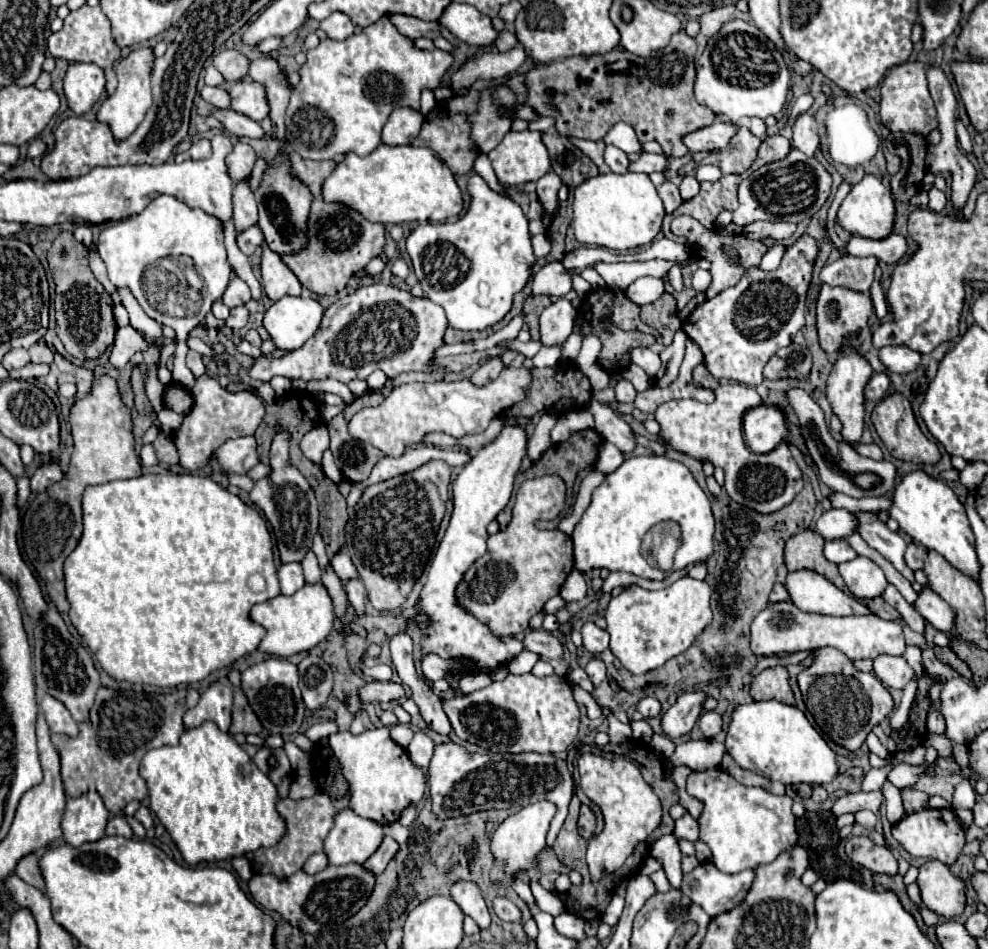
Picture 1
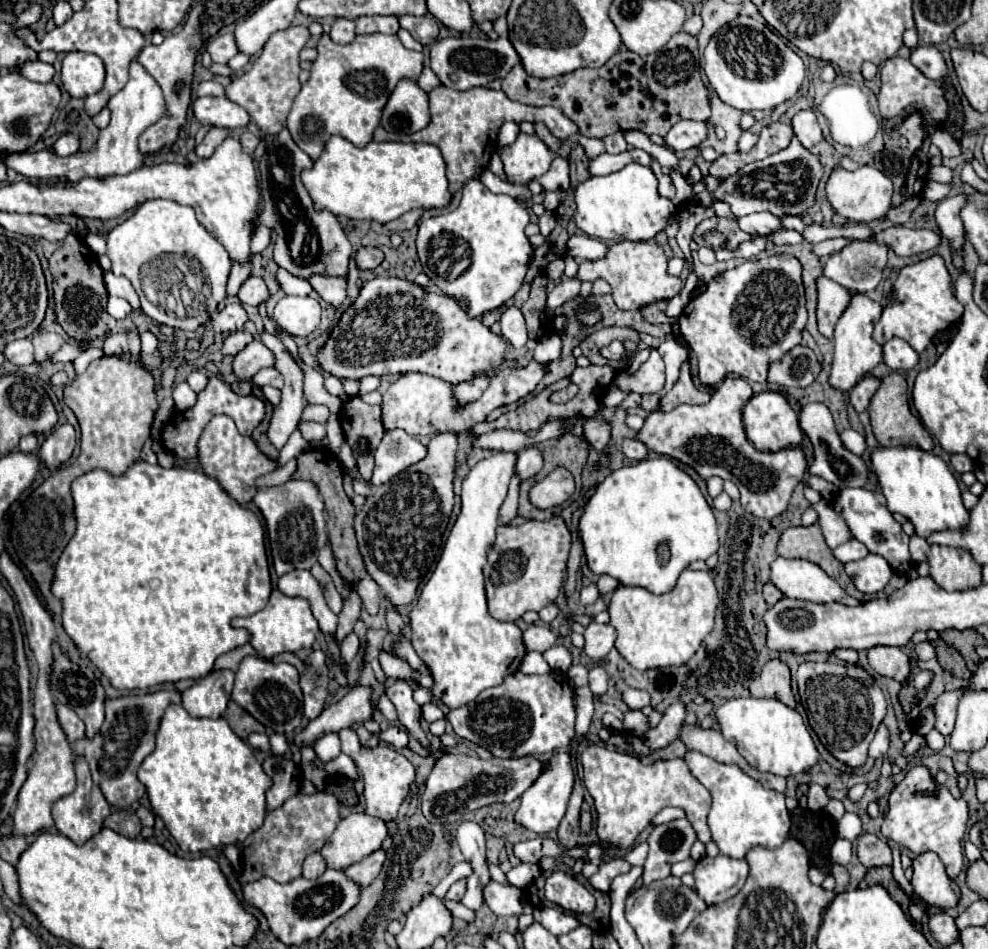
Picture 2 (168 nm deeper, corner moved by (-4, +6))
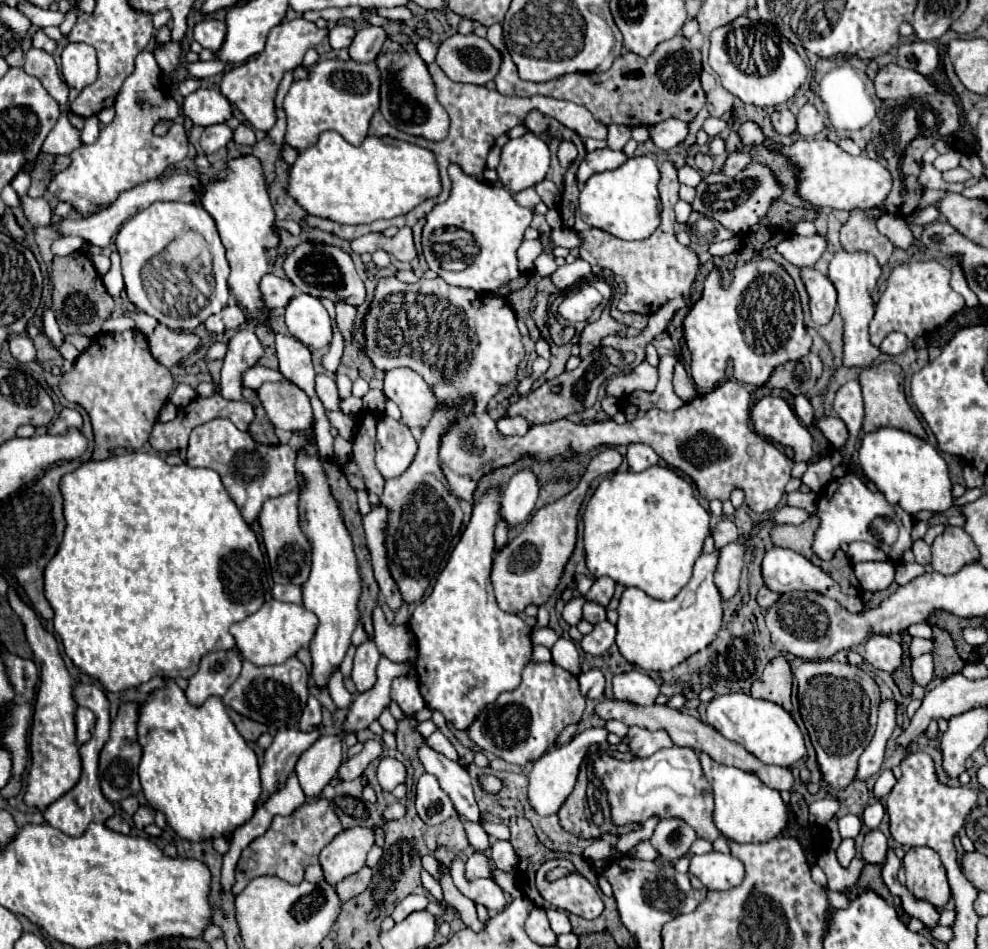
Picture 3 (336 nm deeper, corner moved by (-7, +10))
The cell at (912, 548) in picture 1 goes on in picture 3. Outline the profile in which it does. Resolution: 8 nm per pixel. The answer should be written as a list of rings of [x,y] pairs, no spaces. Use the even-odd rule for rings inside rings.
[[[924,539],[914,541],[912,551],[914,551],[916,563],[920,563],[920,565],[928,565],[928,563],[930,563],[930,545],[926,545],[926,543],[924,543]]]

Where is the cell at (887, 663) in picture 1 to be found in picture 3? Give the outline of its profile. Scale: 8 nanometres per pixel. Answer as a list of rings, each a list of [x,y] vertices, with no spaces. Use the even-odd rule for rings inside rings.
[[[872,635],[866,641],[864,659],[886,673],[894,673],[902,663],[902,647],[888,635]]]

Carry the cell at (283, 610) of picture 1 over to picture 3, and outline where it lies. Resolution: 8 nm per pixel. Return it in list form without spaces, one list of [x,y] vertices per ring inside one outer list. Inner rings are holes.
[[[268,599],[256,613],[248,615],[242,623],[234,623],[230,627],[230,633],[236,639],[236,647],[242,653],[242,659],[252,661],[254,665],[276,665],[284,663],[300,647],[308,647],[314,637],[316,625],[316,615],[312,615],[312,611],[304,609],[302,605]]]

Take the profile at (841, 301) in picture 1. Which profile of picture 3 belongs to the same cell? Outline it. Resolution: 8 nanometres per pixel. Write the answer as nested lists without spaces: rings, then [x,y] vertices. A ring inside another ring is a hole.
[[[806,267],[802,269],[802,281],[806,285],[806,291],[810,295],[810,313],[816,325],[830,323],[832,315],[838,307],[838,293],[832,281],[822,275],[820,271]]]

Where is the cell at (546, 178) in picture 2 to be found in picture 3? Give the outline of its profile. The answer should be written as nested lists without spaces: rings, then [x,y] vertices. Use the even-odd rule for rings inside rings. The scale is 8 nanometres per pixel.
[[[562,141],[560,149],[558,149],[558,161],[560,161],[560,165],[566,169],[574,159],[576,159],[576,147],[574,147],[574,143]]]

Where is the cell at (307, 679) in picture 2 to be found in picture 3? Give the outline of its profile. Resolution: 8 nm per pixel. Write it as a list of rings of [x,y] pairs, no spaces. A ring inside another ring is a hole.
[[[310,695],[308,705],[306,705],[302,719],[300,719],[300,729],[310,731],[314,725],[320,725],[320,723],[322,723],[322,705],[314,695]]]

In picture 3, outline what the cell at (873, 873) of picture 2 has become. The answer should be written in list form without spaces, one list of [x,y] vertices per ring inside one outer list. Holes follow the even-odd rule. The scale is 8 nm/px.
[[[866,863],[864,869],[862,869],[862,873],[860,873],[858,887],[862,887],[862,889],[872,889],[872,891],[876,891],[882,899],[886,899],[888,903],[892,903],[892,905],[896,907],[896,911],[898,911],[898,915],[900,915],[900,919],[902,919],[904,923],[908,923],[908,921],[912,919],[912,917],[902,909],[900,897],[892,895],[892,893],[888,891],[886,883],[882,881],[882,867],[880,867],[880,865],[870,865],[870,863]]]

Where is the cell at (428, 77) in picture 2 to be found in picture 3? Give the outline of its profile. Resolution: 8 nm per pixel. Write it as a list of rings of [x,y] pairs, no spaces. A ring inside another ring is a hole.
[[[420,39],[418,43],[416,43],[416,47],[418,47],[418,53],[420,53],[420,57],[422,57],[422,61],[426,63],[426,65],[430,65],[432,61],[434,61],[434,57],[436,57],[436,45],[432,43],[432,41],[428,41],[428,39]]]

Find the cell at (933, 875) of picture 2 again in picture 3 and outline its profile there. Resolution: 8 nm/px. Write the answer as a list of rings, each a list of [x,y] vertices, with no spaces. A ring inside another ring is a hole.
[[[912,847],[904,857],[906,887],[918,897],[942,909],[952,893],[946,877],[946,869],[940,855],[930,847]]]

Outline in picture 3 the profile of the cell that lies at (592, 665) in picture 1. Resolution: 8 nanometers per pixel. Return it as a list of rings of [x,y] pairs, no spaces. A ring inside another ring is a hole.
[[[592,669],[592,671],[580,673],[578,679],[580,679],[580,691],[582,691],[584,697],[590,697],[590,699],[602,697],[604,687],[606,687],[606,677],[604,677],[602,671]]]

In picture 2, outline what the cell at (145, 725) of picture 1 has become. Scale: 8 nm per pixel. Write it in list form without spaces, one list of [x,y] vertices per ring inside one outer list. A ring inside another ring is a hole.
[[[175,689],[107,699],[105,723],[101,731],[93,739],[75,741],[75,755],[83,755],[89,761],[91,773],[97,771],[97,785],[113,807],[125,809],[145,795],[145,785],[137,779],[137,769],[143,759],[155,749],[155,733],[159,729],[159,721],[171,703],[181,703],[181,693]]]

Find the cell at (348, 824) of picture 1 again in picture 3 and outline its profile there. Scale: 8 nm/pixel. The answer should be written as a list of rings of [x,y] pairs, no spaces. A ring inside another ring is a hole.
[[[356,825],[338,833],[320,853],[320,865],[328,883],[338,883],[340,879],[360,871],[364,867],[368,851],[374,847],[378,827]]]

